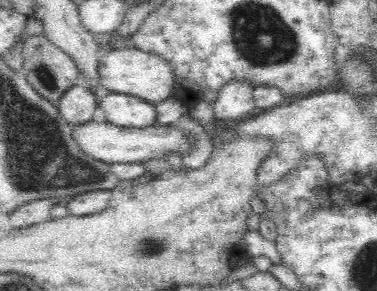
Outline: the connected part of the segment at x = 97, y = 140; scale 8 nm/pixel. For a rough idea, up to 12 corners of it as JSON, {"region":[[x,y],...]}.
{"region":[[71,126],[80,153],[108,165],[162,158],[186,145],[176,128]]}

